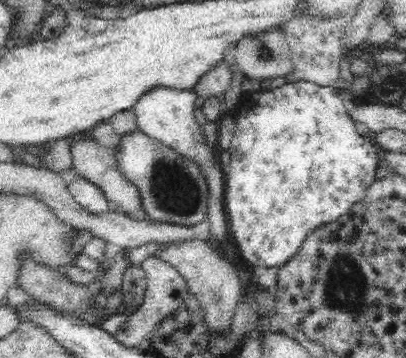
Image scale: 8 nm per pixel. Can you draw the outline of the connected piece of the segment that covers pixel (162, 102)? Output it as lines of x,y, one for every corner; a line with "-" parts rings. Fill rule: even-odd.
155,86
155,88
147,90
143,96
139,97
131,109
135,113
135,128
137,131
156,138
159,142
177,152
177,154
181,154
199,165
199,170
205,175
209,186
209,210
207,210
206,218
211,223
210,236
212,242
216,244
217,242
223,242
227,238
227,234
230,233
227,230
229,226
227,226
227,218
225,218
225,210
223,210
225,170
221,166
218,167
214,164
216,162
214,153
218,155
217,147
211,150
209,146
205,146
203,143
202,127
195,121
193,116
193,112
195,112
193,104
195,104
197,97
198,95
192,89
175,90
164,86

